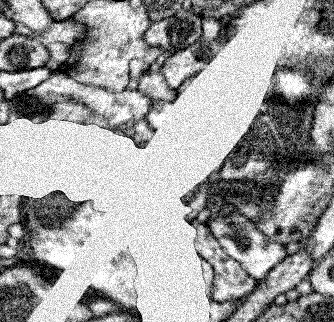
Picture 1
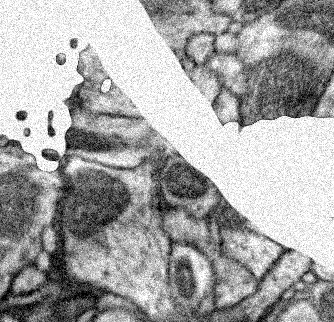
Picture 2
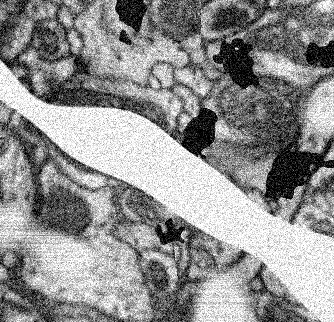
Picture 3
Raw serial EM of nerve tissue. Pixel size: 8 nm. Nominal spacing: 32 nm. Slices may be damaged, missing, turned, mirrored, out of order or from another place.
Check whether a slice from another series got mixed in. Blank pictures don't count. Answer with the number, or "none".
none

